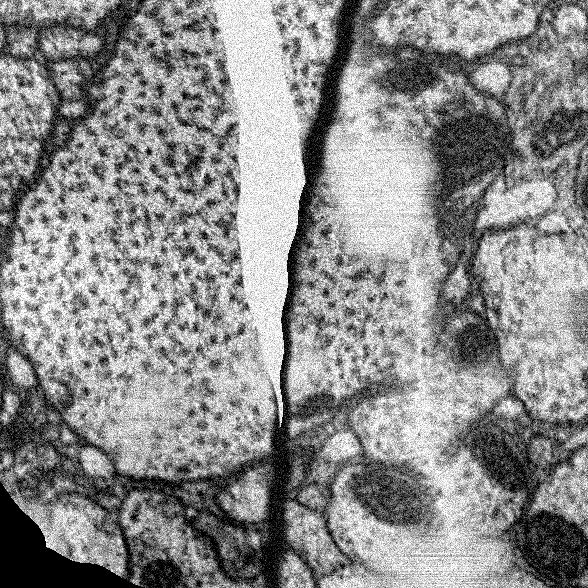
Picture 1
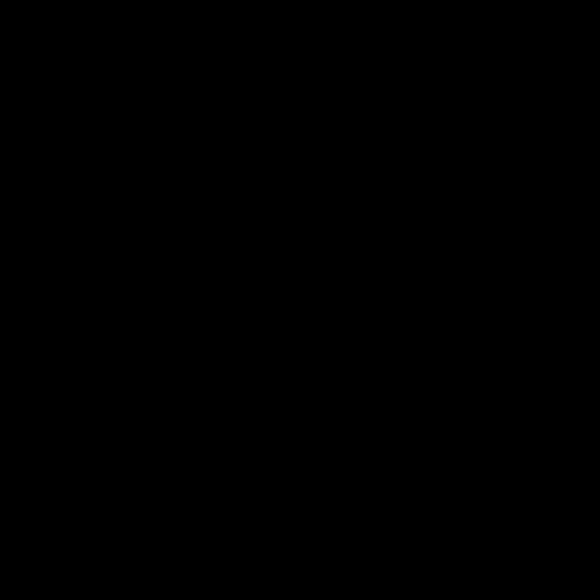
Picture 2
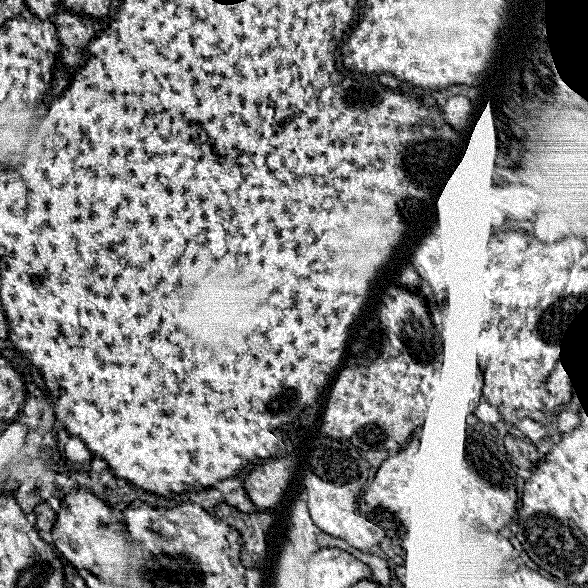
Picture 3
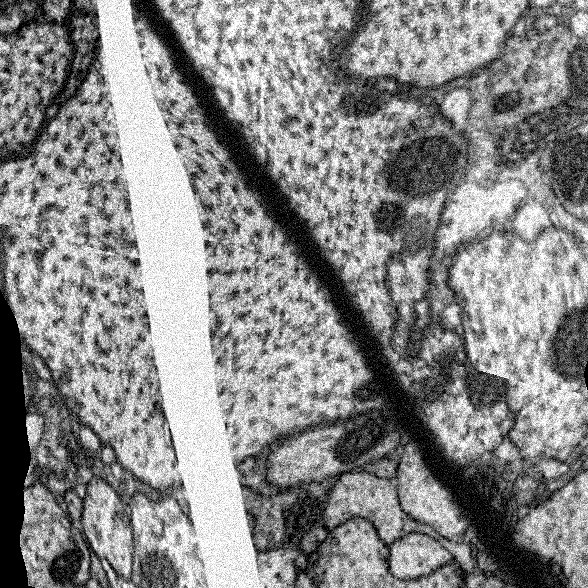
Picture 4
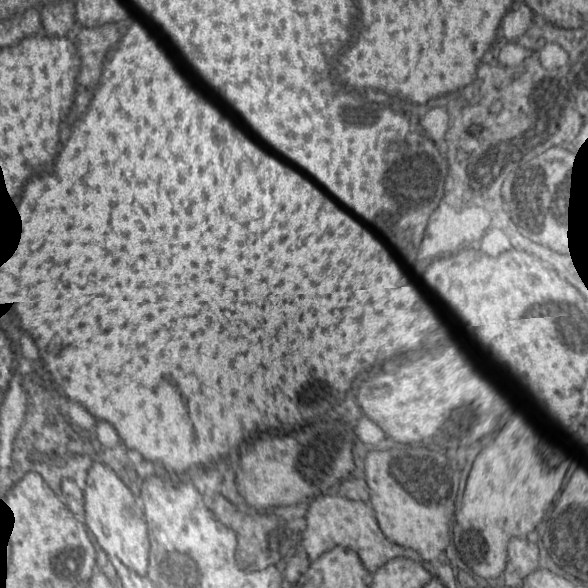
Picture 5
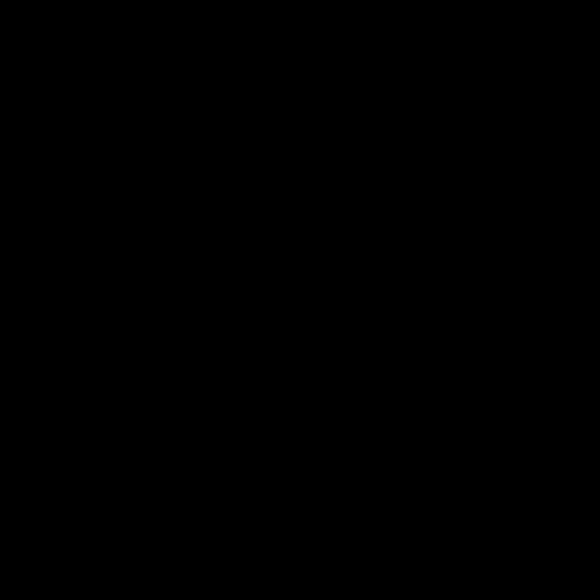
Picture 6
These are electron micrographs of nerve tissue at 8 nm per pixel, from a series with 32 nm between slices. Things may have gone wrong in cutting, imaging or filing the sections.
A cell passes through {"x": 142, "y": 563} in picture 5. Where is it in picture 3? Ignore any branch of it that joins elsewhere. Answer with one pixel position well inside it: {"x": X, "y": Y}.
{"x": 89, "y": 536}

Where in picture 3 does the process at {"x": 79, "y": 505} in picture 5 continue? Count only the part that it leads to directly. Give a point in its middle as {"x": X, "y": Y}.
{"x": 45, "y": 516}

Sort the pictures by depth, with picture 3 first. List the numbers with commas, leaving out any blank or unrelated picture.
3, 4, 5, 1

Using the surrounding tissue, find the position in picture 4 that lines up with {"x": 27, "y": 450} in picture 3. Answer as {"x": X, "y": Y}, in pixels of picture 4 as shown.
{"x": 47, "y": 441}

